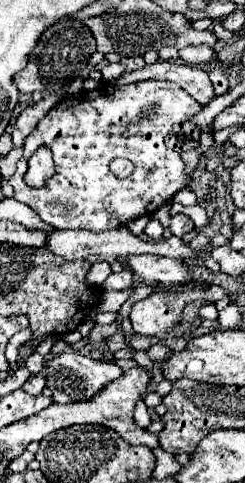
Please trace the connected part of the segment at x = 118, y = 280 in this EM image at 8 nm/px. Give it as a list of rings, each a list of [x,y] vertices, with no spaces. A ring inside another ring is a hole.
[[[124,269],[122,273],[112,273],[104,283],[102,283],[102,289],[104,291],[118,291],[118,289],[126,289],[126,287],[132,287],[134,283],[134,275],[130,273],[130,269]]]

